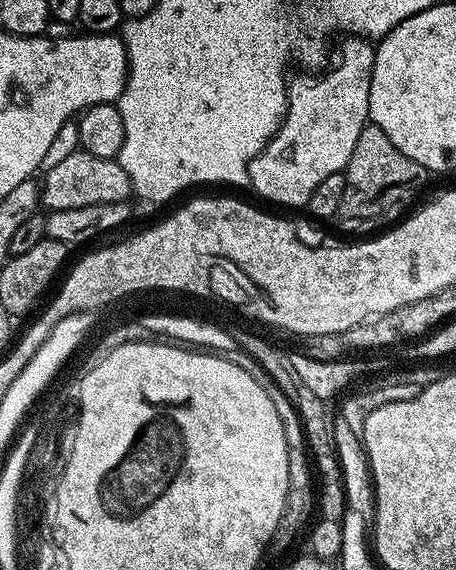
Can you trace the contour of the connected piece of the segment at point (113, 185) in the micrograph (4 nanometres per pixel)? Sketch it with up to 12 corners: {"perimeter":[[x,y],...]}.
{"perimeter":[[81,151],[45,170],[46,211],[126,201],[117,160]]}

